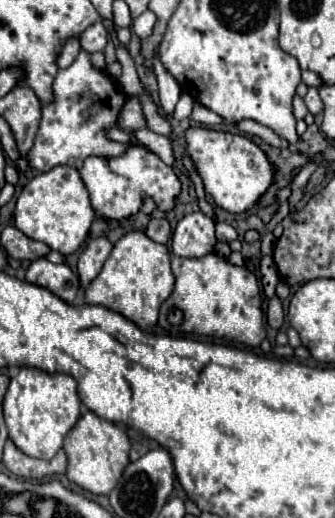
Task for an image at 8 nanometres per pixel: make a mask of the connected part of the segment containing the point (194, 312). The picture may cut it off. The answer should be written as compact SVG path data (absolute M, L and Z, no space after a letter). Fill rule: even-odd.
M214 253L198 257L198 259L182 259L172 257L172 273L176 277L172 295L162 303L158 325L172 333L174 327L168 323L166 313L170 307L178 307L184 311L184 321L178 325L178 331L198 333L208 337L220 337L228 341L236 341L248 347L258 347L266 337L262 319L262 301L260 287L254 273L246 267L230 265L226 259L216 259Z

